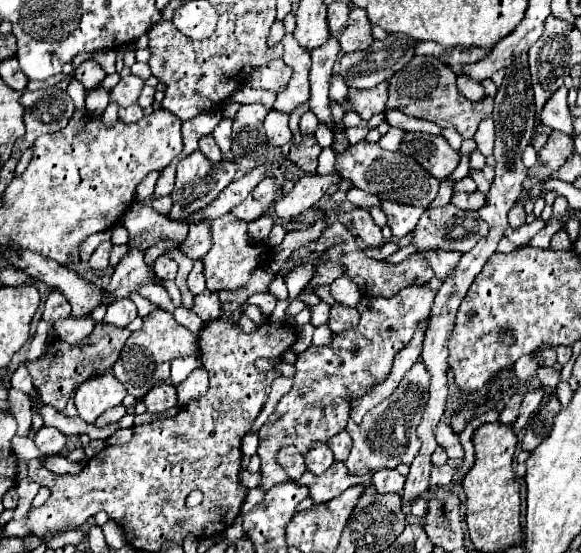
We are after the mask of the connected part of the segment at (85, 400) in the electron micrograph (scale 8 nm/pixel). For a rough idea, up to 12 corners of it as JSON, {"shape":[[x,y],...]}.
{"shape":[[114,374],[86,380],[76,390],[86,424],[122,404],[124,386]]}

